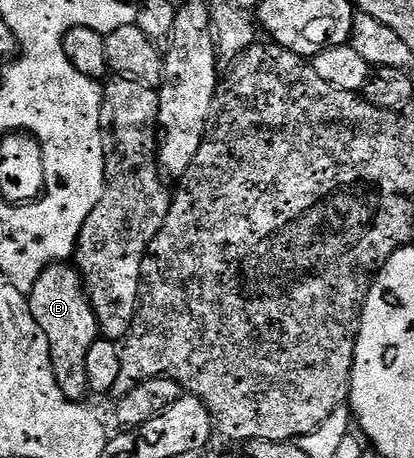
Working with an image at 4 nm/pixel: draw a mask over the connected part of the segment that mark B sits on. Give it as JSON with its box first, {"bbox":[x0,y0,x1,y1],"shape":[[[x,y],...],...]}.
{"bbox":[28,262,100,403],"shape":[[[69,262],[51,263],[46,272],[28,292],[32,317],[36,317],[36,325],[44,329],[50,346],[52,369],[56,373],[56,385],[60,385],[60,393],[71,403],[82,403],[85,395],[91,394],[88,385],[88,349],[100,337],[98,318],[86,296],[86,288],[82,286],[82,276],[77,266]]]}

